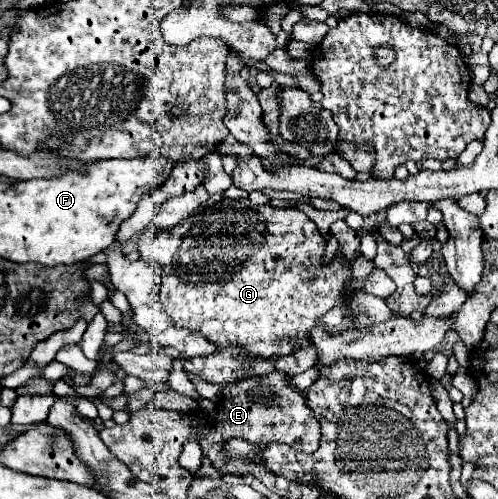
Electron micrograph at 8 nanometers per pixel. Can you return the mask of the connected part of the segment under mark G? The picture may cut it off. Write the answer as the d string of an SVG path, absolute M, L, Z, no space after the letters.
M221 198L195 210L171 230L147 230L139 240L139 250L143 260L157 262L163 268L159 296L175 326L203 334L217 348L241 346L245 354L263 358L289 356L313 344L313 320L325 314L323 308L339 306L347 310L351 306L351 296L345 294L351 282L351 266L343 264L341 246L337 248L335 260L323 264L327 240L317 230L317 224L297 208L255 206L249 198Z

